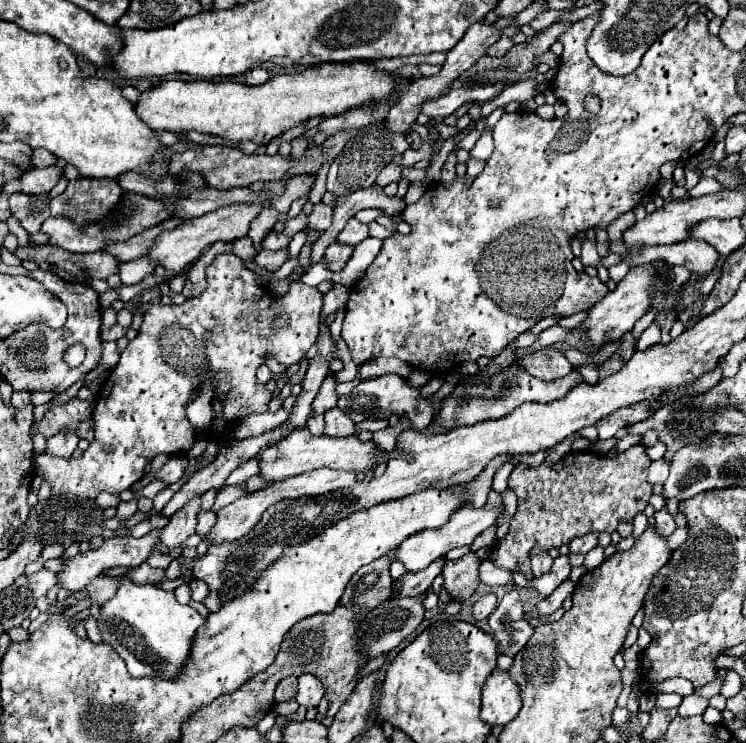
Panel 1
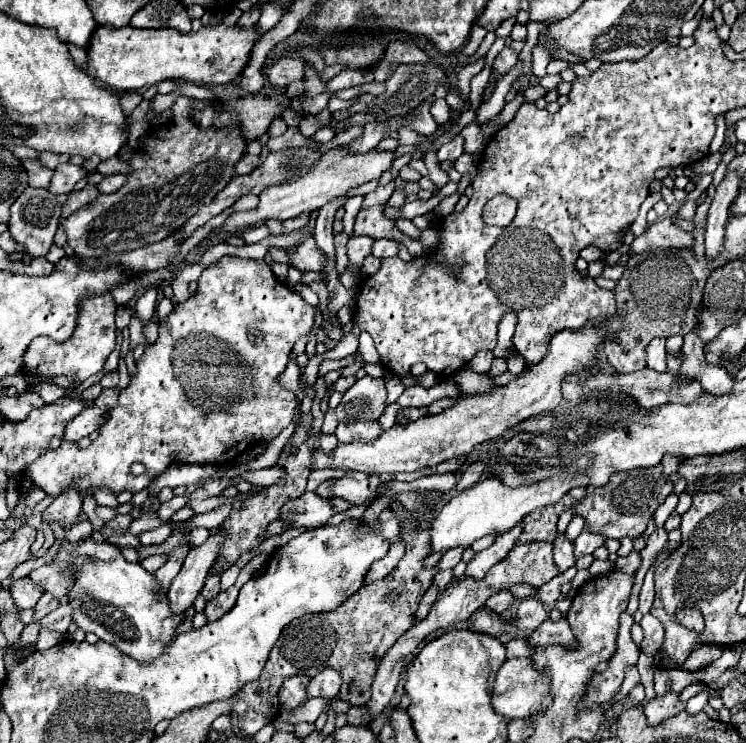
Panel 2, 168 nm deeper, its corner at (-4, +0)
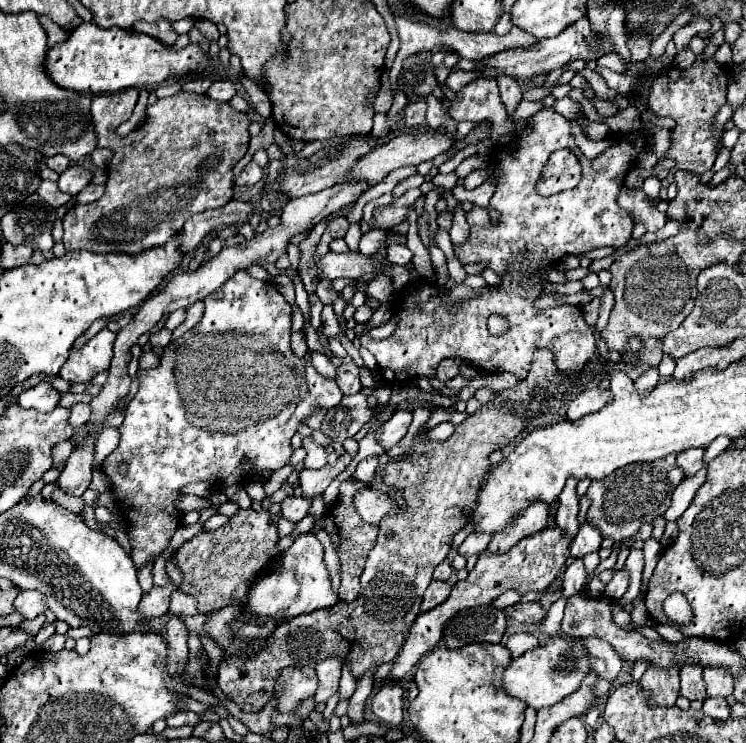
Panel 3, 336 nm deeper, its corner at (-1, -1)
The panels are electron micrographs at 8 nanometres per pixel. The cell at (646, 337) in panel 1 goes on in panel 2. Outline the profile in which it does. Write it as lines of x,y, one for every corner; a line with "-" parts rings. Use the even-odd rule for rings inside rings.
654,339
648,345
648,367
662,373
666,371
666,351
664,351
664,339

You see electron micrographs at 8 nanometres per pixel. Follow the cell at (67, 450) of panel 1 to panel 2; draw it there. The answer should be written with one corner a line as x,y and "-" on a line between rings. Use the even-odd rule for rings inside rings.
96,405
86,407
82,413
78,413
68,425
66,425
66,433
64,433
64,441
80,441
82,437
98,431
102,427
102,423
108,419
108,415
98,409

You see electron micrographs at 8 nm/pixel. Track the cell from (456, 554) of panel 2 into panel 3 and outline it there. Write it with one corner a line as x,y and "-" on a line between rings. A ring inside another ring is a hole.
469,534
457,552
459,552
461,556
465,556
465,558
469,558
469,556
473,556
473,554
481,554
481,552
487,548
489,540
491,540
491,536

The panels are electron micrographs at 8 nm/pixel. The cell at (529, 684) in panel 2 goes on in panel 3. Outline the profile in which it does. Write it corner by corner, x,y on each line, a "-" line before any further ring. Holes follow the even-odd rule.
551,638
545,646
525,652
523,656
511,660
511,664
503,672
503,688
509,696
523,700
527,706
535,710
553,706
579,688
585,672
591,670
587,654
583,652
583,644
577,638

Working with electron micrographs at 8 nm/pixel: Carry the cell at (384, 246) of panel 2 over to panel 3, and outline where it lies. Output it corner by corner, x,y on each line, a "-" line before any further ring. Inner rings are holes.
391,244
387,248
387,260
393,264
405,266
407,262
411,262
411,258
413,258
413,252
405,244

